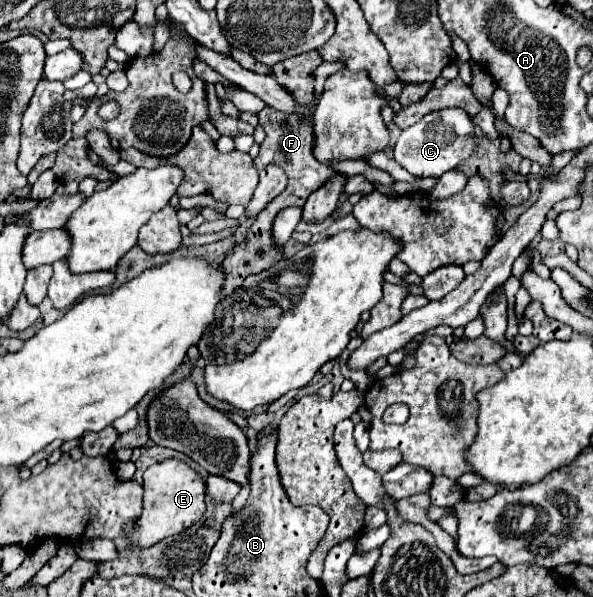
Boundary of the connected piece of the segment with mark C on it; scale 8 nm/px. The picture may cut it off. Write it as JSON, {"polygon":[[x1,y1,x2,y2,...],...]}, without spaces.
{"polygon":[[452,107,452,109,428,113,418,123,408,127,400,135,394,155,396,155,396,161,414,175,440,177,446,171,460,167,462,161,470,159,478,151,478,147,480,143,478,143,478,135,474,133,472,117,464,109]]}

